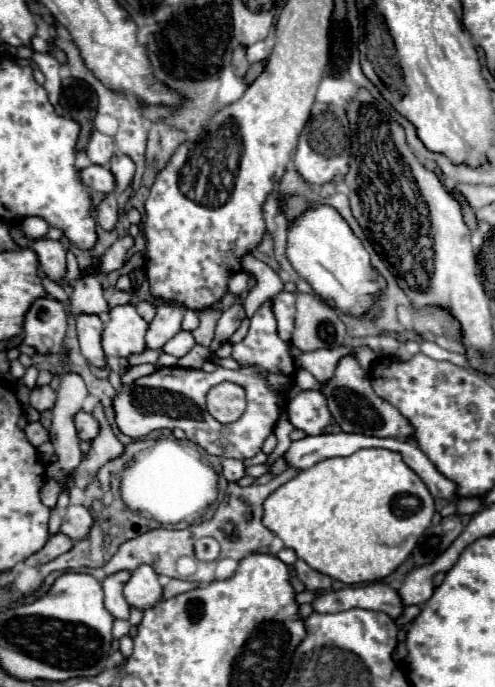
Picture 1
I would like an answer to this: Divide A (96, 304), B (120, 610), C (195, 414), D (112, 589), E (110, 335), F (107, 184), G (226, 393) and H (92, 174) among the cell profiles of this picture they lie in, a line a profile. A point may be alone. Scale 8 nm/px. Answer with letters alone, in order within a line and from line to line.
A
B D
C
E
F H
G

